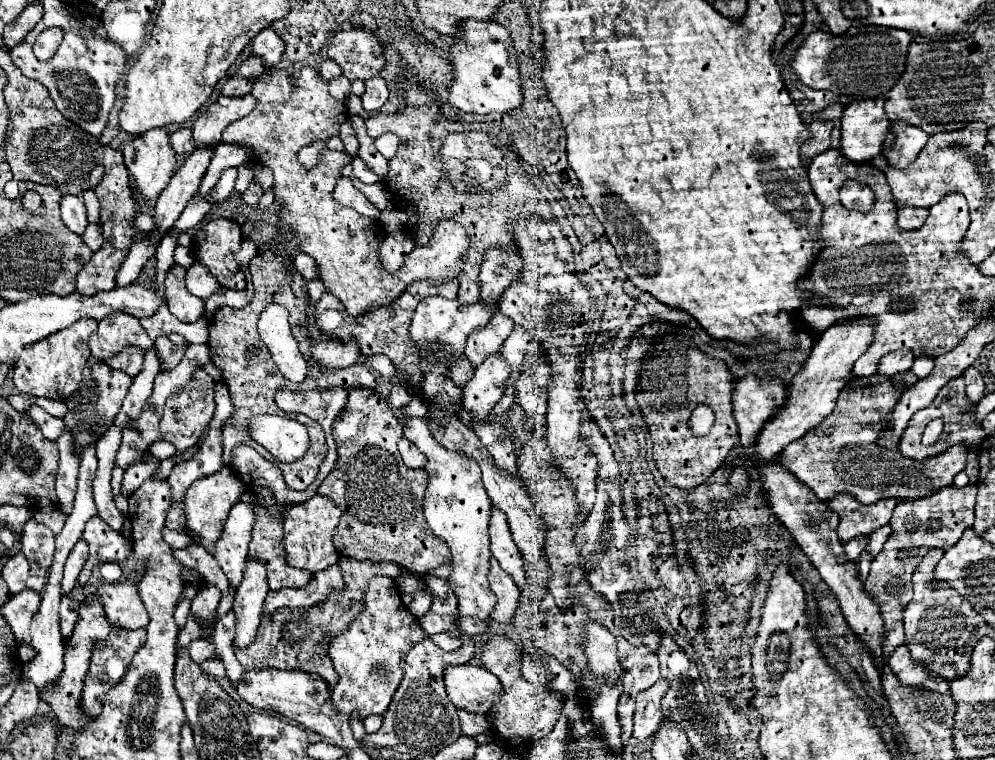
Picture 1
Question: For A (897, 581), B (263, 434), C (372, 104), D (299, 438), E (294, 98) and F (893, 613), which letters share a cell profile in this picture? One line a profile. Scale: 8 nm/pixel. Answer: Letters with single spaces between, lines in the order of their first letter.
A F
B D
C
E

